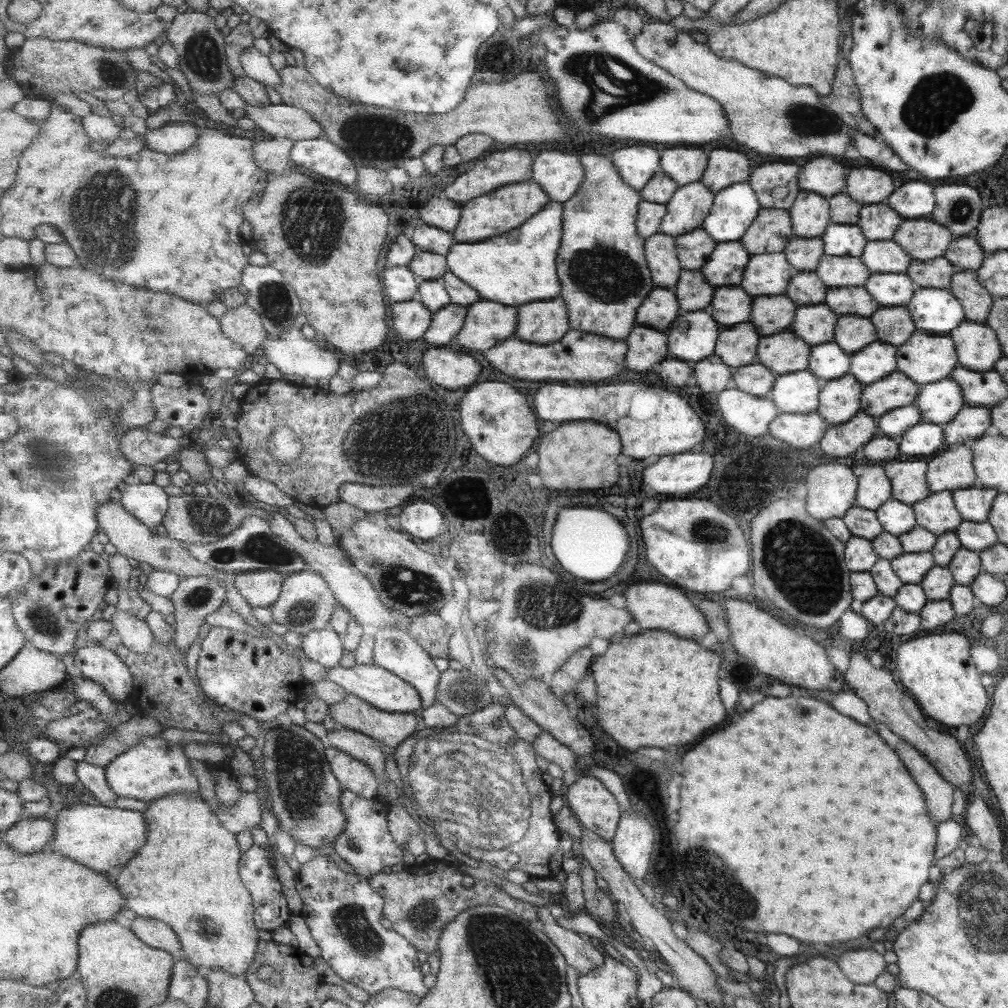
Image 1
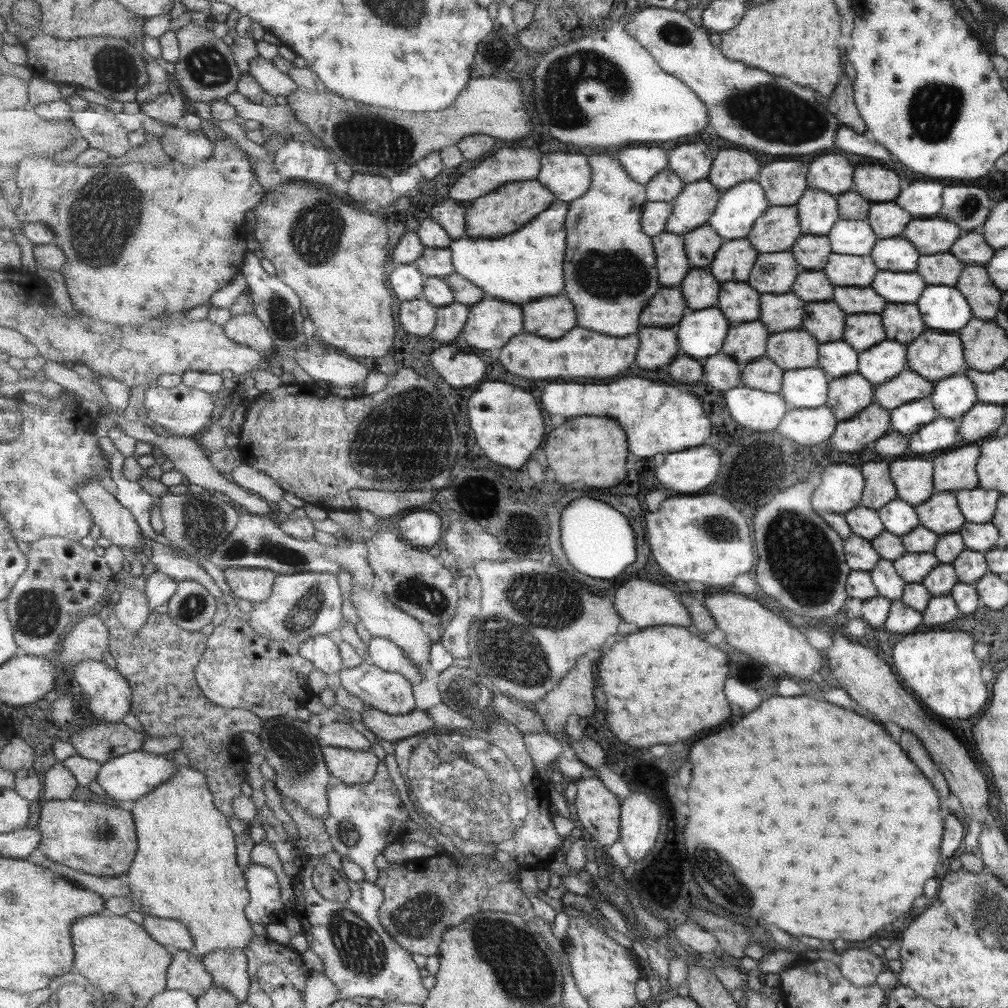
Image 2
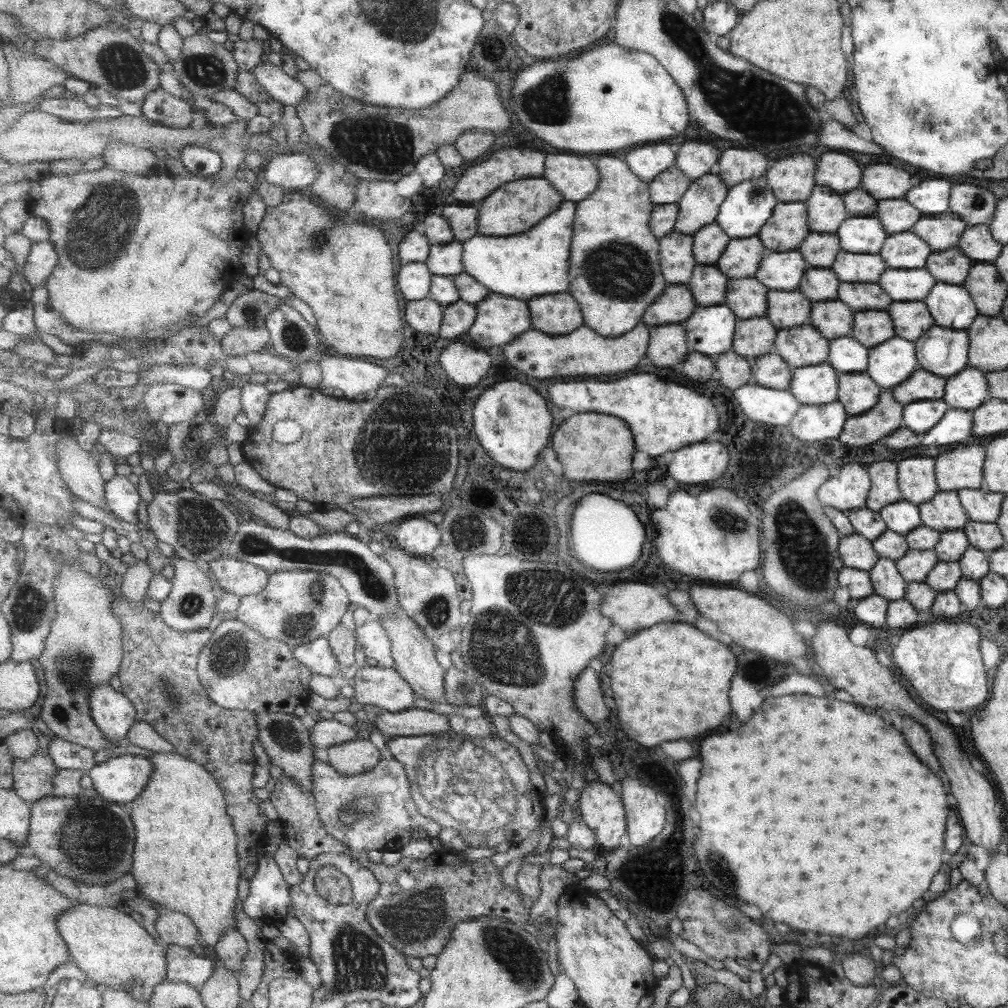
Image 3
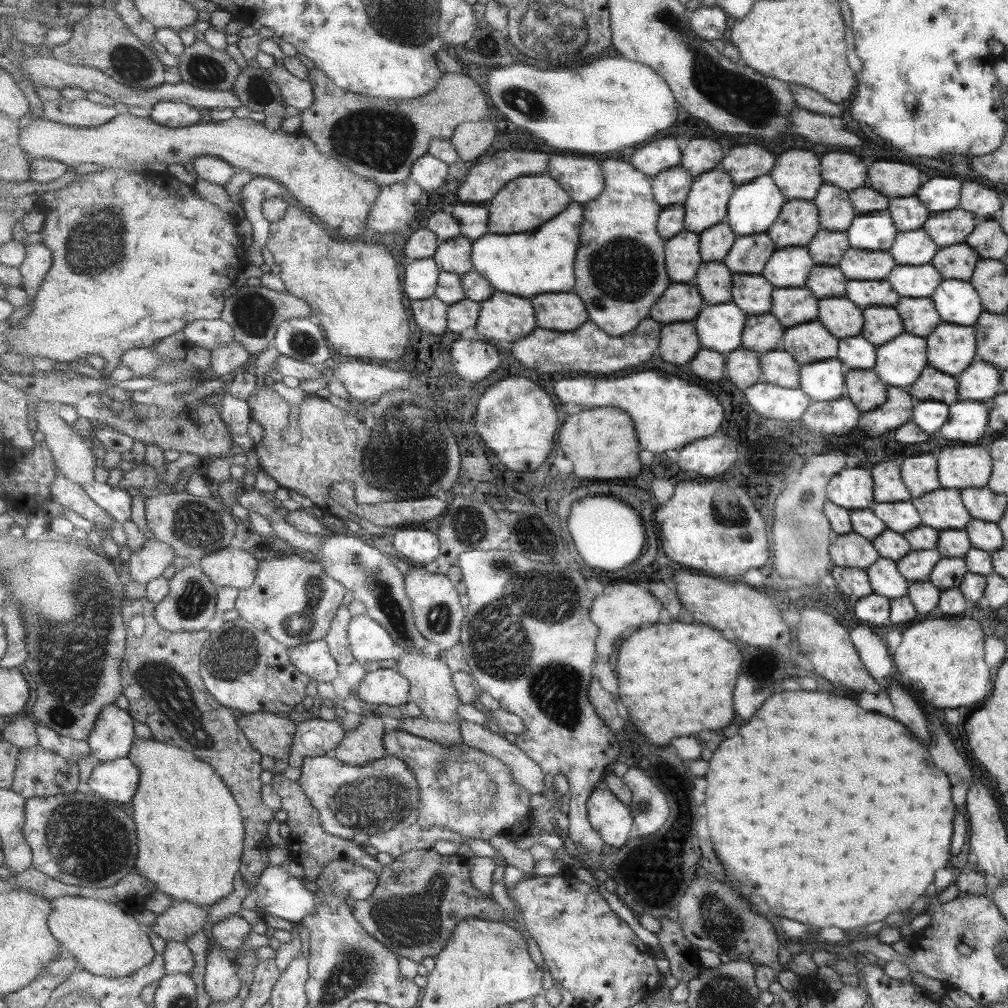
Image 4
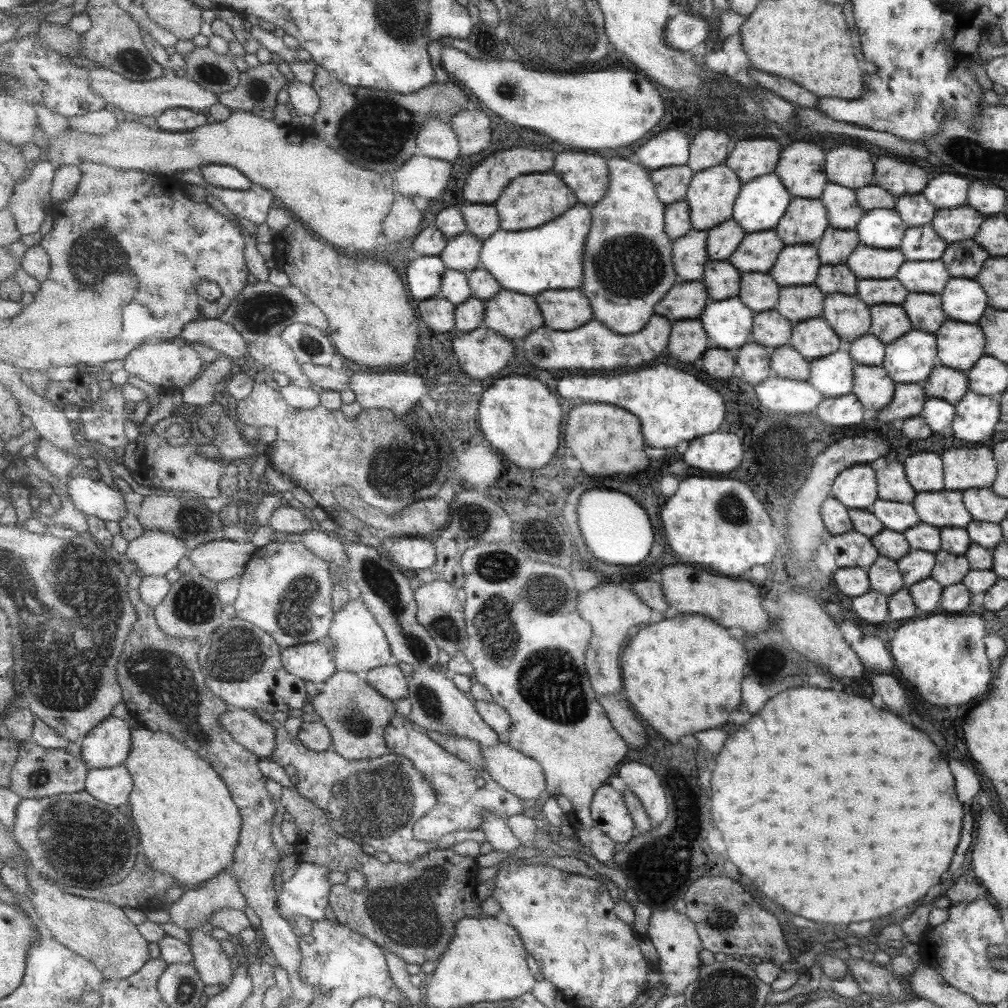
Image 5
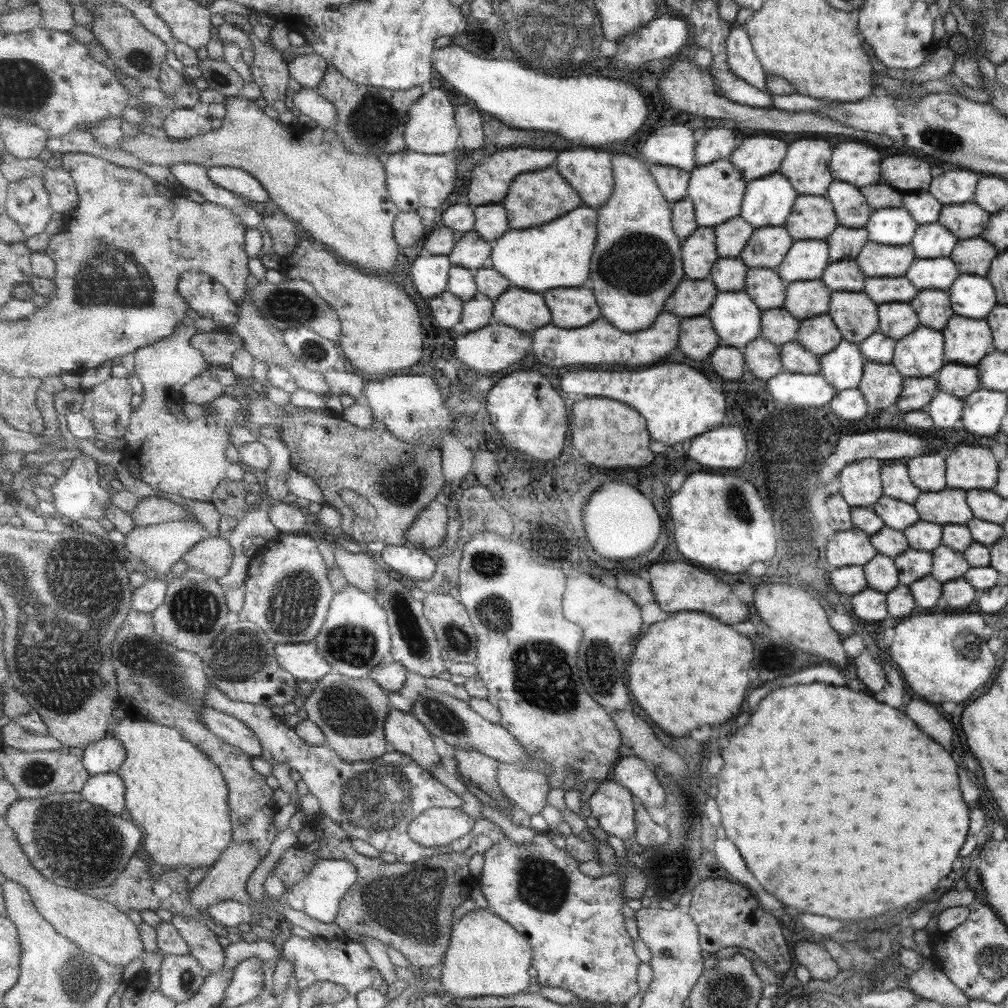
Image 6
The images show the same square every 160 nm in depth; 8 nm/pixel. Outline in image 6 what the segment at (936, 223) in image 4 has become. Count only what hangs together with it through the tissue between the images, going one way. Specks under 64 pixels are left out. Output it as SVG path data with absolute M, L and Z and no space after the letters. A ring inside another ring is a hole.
M975 202L942 205L936 220L959 239L979 237L990 222L990 214Z

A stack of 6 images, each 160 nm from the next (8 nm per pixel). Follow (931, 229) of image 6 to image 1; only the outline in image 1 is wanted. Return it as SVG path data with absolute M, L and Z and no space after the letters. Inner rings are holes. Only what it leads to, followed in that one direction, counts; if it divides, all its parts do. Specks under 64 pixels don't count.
M869 240L859 256L871 273L905 273L910 266L910 255L892 240Z

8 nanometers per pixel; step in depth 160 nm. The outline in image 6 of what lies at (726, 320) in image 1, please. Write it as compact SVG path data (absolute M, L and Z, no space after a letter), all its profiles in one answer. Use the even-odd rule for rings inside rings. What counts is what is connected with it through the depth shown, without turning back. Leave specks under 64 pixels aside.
M750 268L746 273L745 292L763 311L783 306L785 285L776 270Z

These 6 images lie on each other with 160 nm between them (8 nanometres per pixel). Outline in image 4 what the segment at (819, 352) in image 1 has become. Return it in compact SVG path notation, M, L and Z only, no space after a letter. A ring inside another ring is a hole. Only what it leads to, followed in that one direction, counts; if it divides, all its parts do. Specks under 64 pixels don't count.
M860 334L838 341L837 358L846 369L873 369L877 361L877 347Z

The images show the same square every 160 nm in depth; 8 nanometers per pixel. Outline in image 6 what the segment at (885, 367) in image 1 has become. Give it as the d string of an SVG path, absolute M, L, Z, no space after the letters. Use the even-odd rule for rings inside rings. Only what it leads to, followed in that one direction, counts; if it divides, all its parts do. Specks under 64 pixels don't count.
M920 324L906 337L896 341L890 363L903 378L936 377L945 364L942 331Z

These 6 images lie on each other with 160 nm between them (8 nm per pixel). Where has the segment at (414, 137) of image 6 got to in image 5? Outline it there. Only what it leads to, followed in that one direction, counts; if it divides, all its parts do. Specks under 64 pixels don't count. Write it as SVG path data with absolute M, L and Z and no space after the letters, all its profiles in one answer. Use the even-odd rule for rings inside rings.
M428 118L417 135L417 144L423 155L439 160L455 160L460 154L460 138L449 121Z

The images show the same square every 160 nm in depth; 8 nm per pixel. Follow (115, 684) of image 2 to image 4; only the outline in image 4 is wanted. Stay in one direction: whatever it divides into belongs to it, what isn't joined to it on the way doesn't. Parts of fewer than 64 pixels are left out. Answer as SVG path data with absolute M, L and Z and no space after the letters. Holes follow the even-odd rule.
M115 705L105 707L87 740L92 750L90 755L101 763L129 757L138 738L136 721L129 711Z

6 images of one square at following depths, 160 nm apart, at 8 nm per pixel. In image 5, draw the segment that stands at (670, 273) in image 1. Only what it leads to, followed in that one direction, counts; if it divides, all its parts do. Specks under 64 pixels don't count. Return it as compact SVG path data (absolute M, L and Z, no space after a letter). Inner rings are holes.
M691 230L674 241L675 268L681 281L703 281L710 261L708 251L709 231Z

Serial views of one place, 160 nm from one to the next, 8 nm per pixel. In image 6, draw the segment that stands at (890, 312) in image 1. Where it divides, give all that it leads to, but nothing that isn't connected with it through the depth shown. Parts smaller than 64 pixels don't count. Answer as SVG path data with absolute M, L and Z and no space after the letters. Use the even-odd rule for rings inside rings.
M918 290L909 304L918 315L919 322L936 331L946 328L950 318L955 315L950 296L942 290Z

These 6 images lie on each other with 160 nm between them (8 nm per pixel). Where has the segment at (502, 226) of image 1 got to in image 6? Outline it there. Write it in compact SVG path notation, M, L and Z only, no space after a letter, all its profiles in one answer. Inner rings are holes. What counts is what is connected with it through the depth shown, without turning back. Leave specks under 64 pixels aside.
M549 168L549 170L521 174L513 182L505 206L510 214L510 230L526 230L569 214L571 210L583 206L583 200L577 194L577 190L559 174L557 168Z

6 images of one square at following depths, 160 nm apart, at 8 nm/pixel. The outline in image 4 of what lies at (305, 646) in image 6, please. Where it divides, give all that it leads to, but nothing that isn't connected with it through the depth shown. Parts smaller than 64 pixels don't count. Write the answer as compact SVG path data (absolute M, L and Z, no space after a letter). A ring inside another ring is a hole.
M326 639L290 647L291 662L317 682L333 682L338 676L337 660Z

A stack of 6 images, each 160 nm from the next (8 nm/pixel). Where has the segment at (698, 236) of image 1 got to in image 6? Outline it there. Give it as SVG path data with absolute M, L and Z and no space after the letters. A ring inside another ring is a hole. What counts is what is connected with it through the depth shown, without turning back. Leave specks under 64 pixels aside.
M735 217L718 225L718 253L723 258L737 258L753 236L754 227L744 218Z

